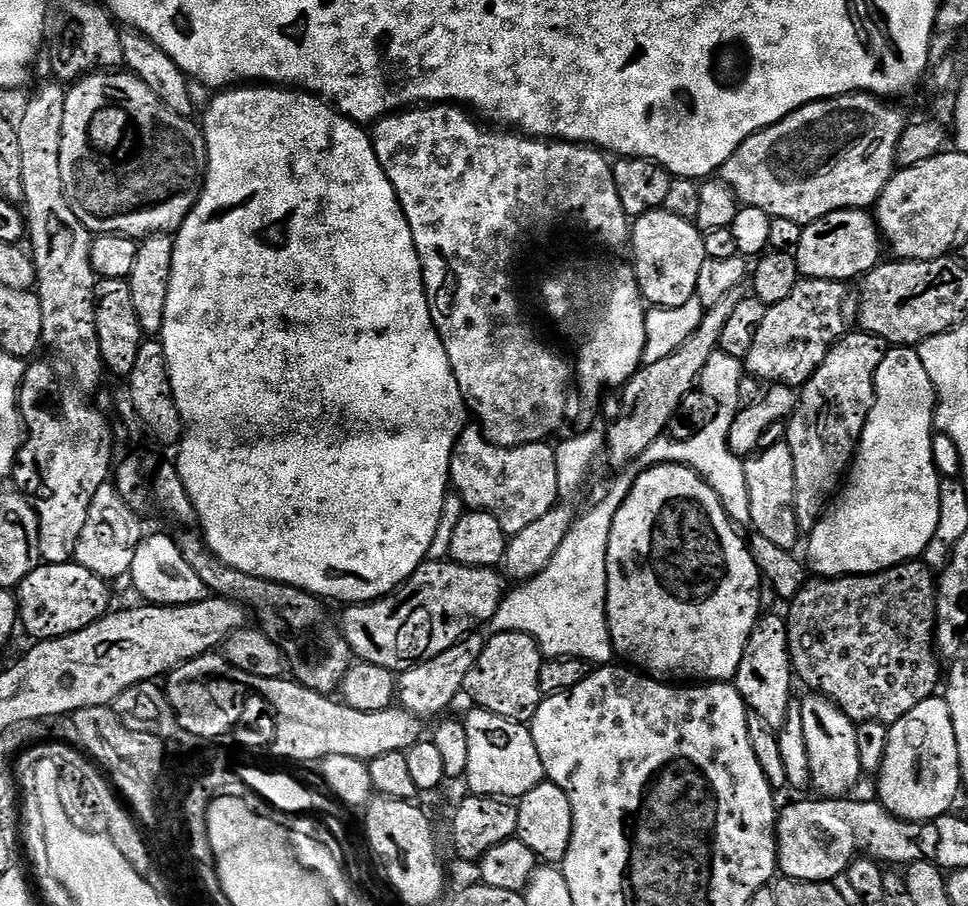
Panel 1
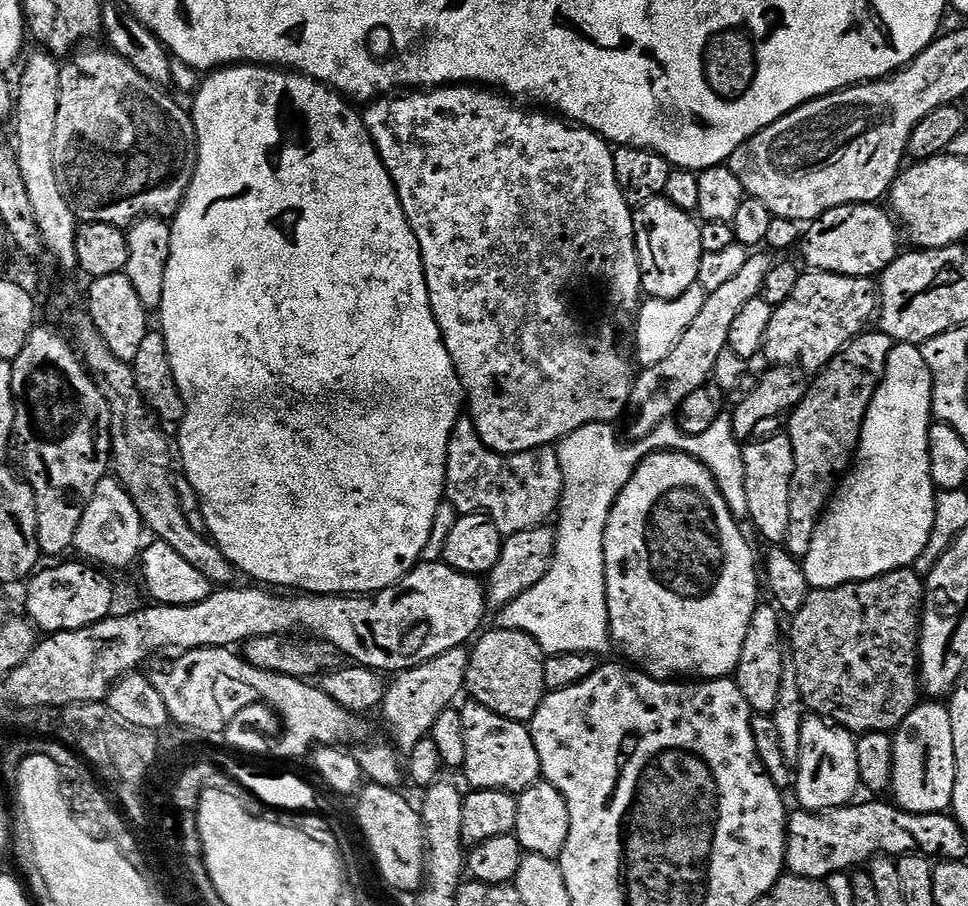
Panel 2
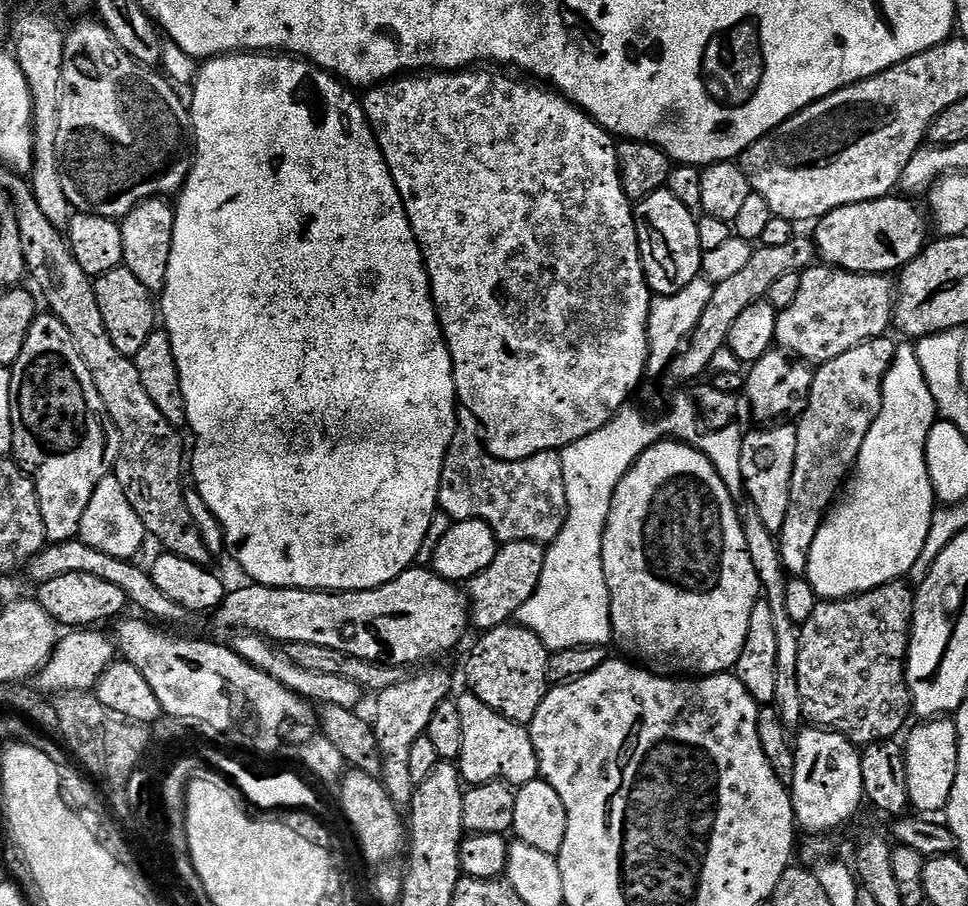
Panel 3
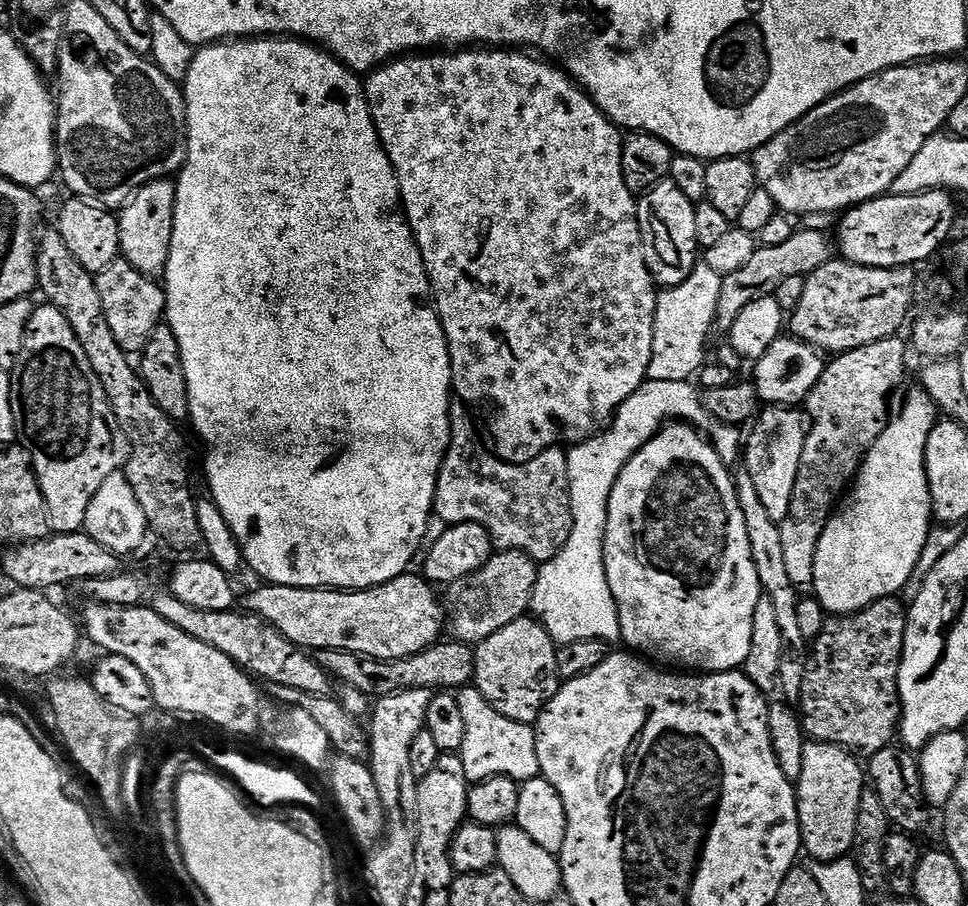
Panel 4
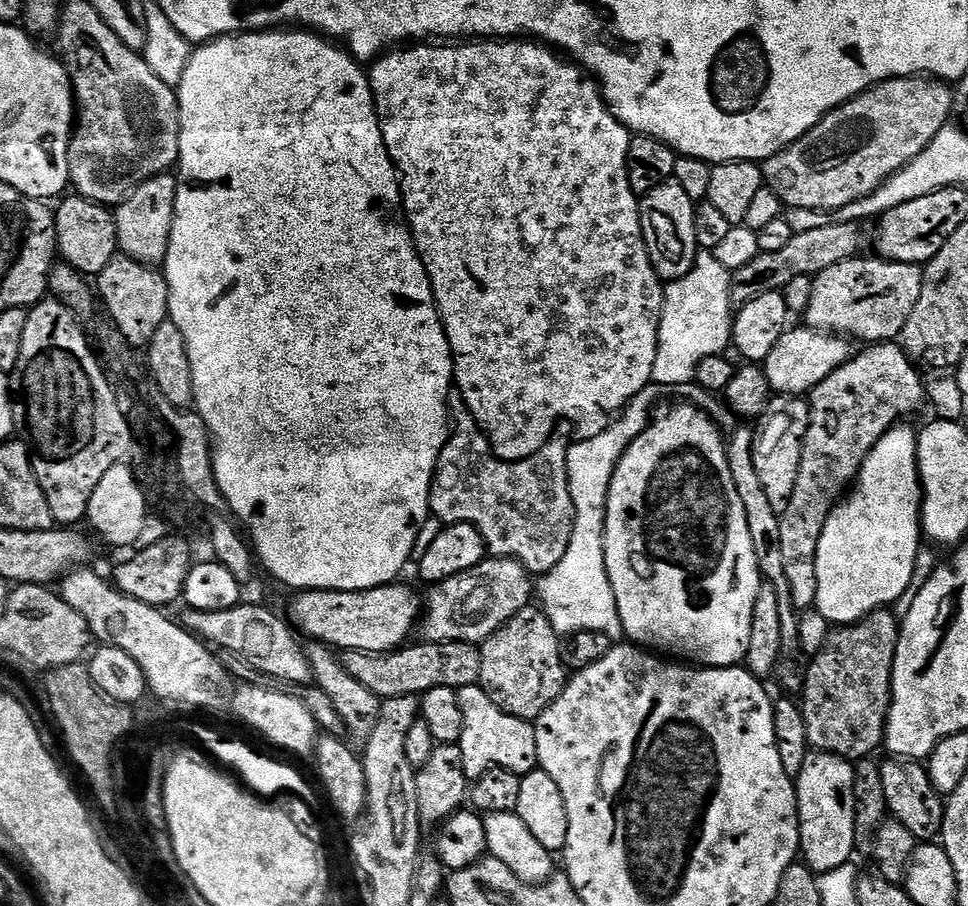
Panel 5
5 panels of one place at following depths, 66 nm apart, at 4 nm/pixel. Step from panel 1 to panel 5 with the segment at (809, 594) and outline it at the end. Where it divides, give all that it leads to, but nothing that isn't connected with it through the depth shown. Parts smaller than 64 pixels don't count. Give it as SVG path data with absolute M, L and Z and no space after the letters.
M881 610L872 612L870 615L859 620L856 624L846 624L843 626L836 626L831 629L826 638L826 642L822 646L822 650L817 656L811 657L807 661L808 668L804 672L804 686L802 689L802 707L804 710L804 717L806 718L806 738L809 745L817 752L829 752L835 756L840 756L844 760L859 762L865 758L873 755L872 751L877 747L878 749L884 742L884 731L888 725L888 711L892 705L892 667L894 666L894 658L896 657L896 647L898 646L898 638L900 637L901 621L897 619L891 611Z

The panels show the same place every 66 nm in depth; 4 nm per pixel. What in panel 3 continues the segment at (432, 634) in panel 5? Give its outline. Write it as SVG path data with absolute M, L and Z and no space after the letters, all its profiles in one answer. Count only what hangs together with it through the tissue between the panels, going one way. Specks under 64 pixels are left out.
M516 540L512 544L504 544L497 551L494 562L482 570L473 580L467 581L466 595L470 605L470 620L480 630L497 628L509 623L516 612L538 590L538 582L542 578L545 545Z

